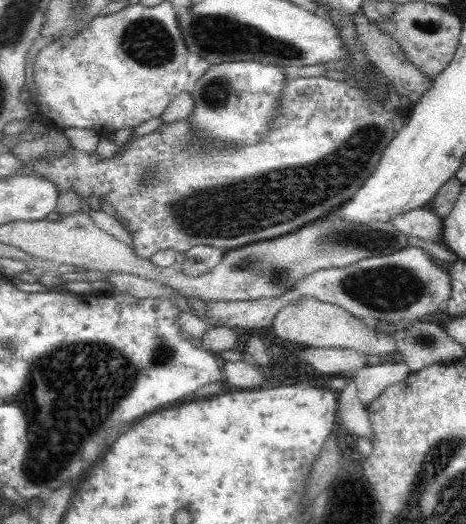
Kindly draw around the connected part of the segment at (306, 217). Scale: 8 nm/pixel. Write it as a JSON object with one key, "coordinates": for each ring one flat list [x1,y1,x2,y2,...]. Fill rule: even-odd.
{"coordinates":[[299,76,298,78,285,81,285,88,282,89,282,95,279,96,278,103,275,104,273,113,271,113,269,123,266,124,266,132,263,132,262,136,259,137,257,143,255,143,255,147,225,149,225,151,221,149,221,151,207,151,207,153,197,153,197,155,181,153,183,145,187,143,189,129,187,129,185,121,179,121,179,123,173,123,173,125,159,126,159,129,156,129,155,133,151,133,151,135,146,134,143,139,139,139,139,141,135,141,131,145,125,145,119,155,111,157,105,163,99,163,99,159,97,159,95,153,91,157,87,157,85,153,79,153,75,149,73,153,65,155,63,159,49,157,49,161,35,161,31,173,37,173,38,177,52,181,59,191,75,189,76,193,79,193,79,197,80,195,89,197,91,193,95,193,97,197,105,197,115,207,115,211,121,215,121,219,125,219,125,227,131,231,131,237,133,237,133,243,135,243,135,251,139,253,137,257,149,259,151,255,157,251,161,251,161,249,173,249,177,253,183,253,189,251,195,245,210,245,231,250,243,247,243,245,249,245,249,243,265,241,265,239,287,235,287,233,296,230,303,230,313,221,323,219,326,215,333,213,348,199,351,199,351,196,363,185,363,182,373,174,373,171,375,171,377,165,380,163,385,148,391,143,391,139,395,135,395,113,392,112,392,109,384,109,375,99,370,99,367,95,362,95,361,91,357,91,355,87,350,87,345,82,326,77,308,78],[315,163,317,163,317,175,321,175,321,183,317,185,317,189,313,187,313,191,305,193,307,181,301,175,309,175,309,167,315,165]]}

